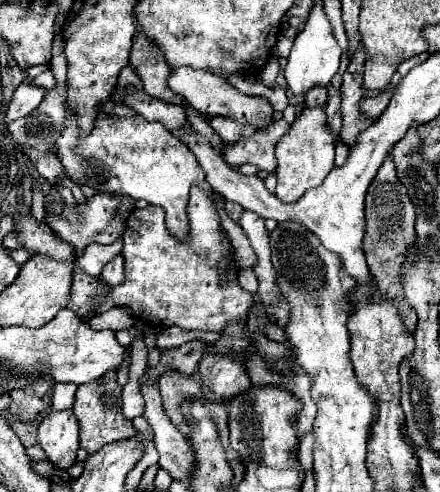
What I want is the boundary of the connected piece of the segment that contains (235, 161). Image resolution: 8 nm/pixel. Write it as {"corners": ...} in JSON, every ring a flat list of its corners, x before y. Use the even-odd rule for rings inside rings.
{"corners":[[274,119,266,129,256,131,250,139,240,139,234,145,224,143,222,155,230,165,256,165,262,171,272,173,276,169,276,157,274,147,280,141,280,137,288,131,286,119]]}

